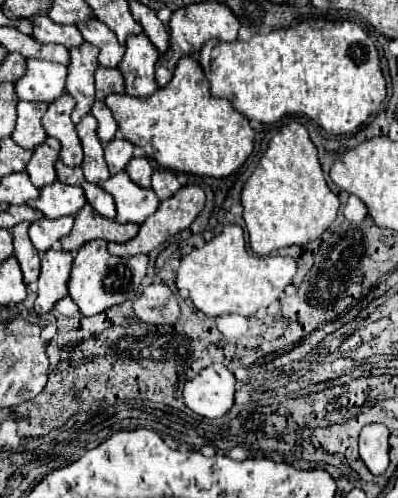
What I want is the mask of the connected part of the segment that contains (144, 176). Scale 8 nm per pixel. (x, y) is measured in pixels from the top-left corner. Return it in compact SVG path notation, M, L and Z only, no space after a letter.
M135 157L135 159L131 159L129 165L127 165L127 173L133 179L133 183L137 183L139 187L145 187L145 189L151 187L153 167L147 161L147 157Z

